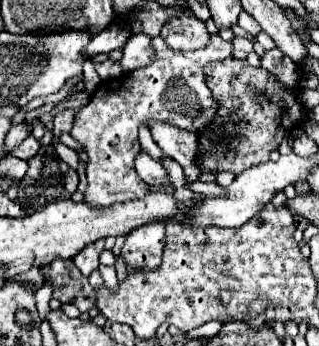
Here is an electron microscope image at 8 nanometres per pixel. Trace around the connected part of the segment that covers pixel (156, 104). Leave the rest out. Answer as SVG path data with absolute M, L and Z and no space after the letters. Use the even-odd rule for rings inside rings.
M212 35L210 47L204 47L202 51L186 51L186 53L184 51L170 51L162 37L154 37L150 45L152 45L152 49L156 53L156 57L154 57L154 61L150 65L138 67L132 73L126 73L126 75L122 75L118 79L102 81L98 85L98 89L94 91L92 101L84 109L80 109L76 119L74 119L74 127L72 127L70 135L74 139L78 139L82 145L86 145L86 153L88 153L88 169L86 169L88 189L86 189L84 195L86 195L86 203L90 203L92 207L108 207L112 203L140 199L140 197L148 195L150 187L138 177L136 167L134 167L134 159L142 151L140 141L138 141L140 125L150 127L150 121L156 119L156 121L174 125L174 127L184 129L184 131L202 133L208 127L208 123L214 119L216 111L218 111L218 103L216 103L214 95L210 93L210 89L206 87L202 69L212 59L230 57L232 55L232 43L226 43L220 35Z

